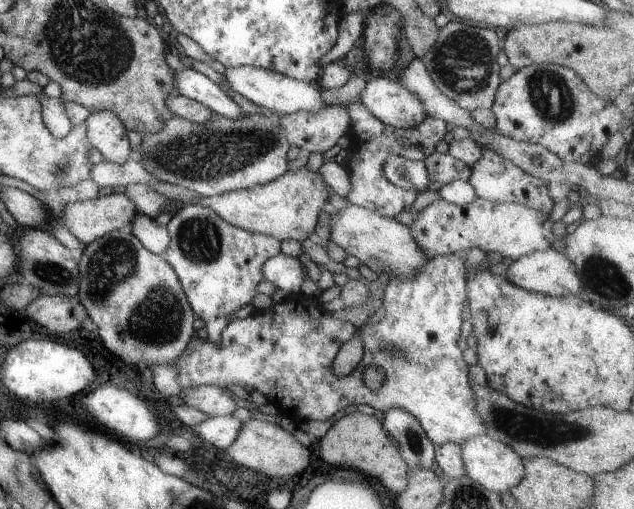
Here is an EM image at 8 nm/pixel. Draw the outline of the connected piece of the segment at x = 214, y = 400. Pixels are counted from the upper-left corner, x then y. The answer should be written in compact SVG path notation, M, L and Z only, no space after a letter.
M197 386L197 388L187 388L185 396L181 398L184 404L201 410L209 417L219 417L231 415L237 406L235 400L231 398L229 392L217 386Z

